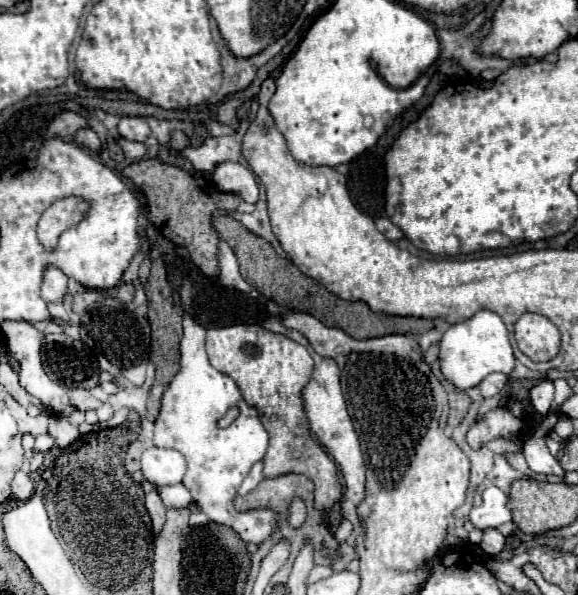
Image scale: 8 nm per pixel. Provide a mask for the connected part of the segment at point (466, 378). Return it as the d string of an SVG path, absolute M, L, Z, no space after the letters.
M481 310L469 320L449 326L449 330L443 334L439 342L439 348L441 348L439 352L441 372L459 390L477 386L491 372L503 372L509 376L515 368L515 356L507 338L507 328L503 320L491 310Z

